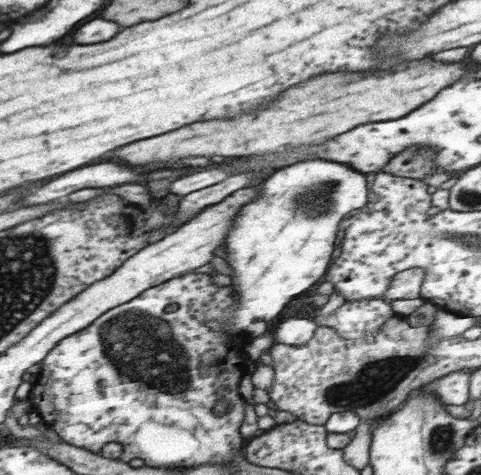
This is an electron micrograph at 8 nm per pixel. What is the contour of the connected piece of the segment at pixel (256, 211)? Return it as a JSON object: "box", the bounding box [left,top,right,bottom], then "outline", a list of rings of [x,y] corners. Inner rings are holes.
{"box":[209,160,368,340],"outline":[[[304,160],[304,162],[296,162],[292,166],[276,170],[268,180],[261,181],[256,187],[264,188],[264,194],[259,194],[255,200],[244,205],[242,210],[237,212],[237,218],[235,218],[235,224],[232,226],[232,231],[228,233],[226,237],[227,244],[225,244],[226,253],[228,254],[227,263],[234,269],[234,274],[230,276],[234,283],[230,285],[236,292],[239,298],[239,304],[235,306],[236,310],[233,310],[233,314],[229,314],[230,317],[225,317],[223,320],[209,320],[212,322],[212,326],[209,326],[213,331],[220,329],[228,329],[235,333],[240,332],[240,335],[248,335],[248,338],[254,340],[258,338],[258,335],[254,334],[254,320],[262,320],[262,322],[270,322],[274,320],[282,310],[284,306],[290,302],[290,298],[306,292],[310,286],[317,284],[318,280],[321,280],[322,276],[326,274],[326,268],[330,264],[330,258],[332,258],[332,252],[334,252],[334,242],[336,242],[338,234],[338,224],[342,222],[342,218],[346,218],[346,214],[350,214],[352,210],[358,212],[358,208],[364,209],[368,205],[368,186],[366,186],[366,178],[364,174],[356,172],[354,168],[348,168],[346,164],[338,164],[338,162],[330,162],[330,160]]]}

